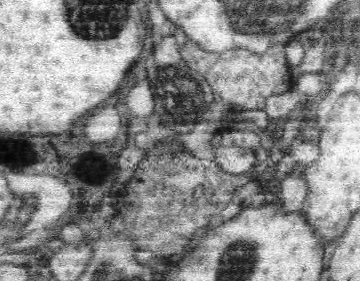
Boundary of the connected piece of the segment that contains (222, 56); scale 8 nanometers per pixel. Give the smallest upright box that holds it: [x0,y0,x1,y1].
[180,37,294,109]

